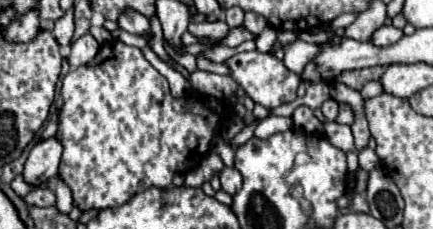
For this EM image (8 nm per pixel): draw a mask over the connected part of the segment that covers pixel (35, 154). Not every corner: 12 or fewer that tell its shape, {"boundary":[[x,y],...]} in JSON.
{"boundary":[[62,145],[32,147],[22,177],[38,187],[58,175]]}

